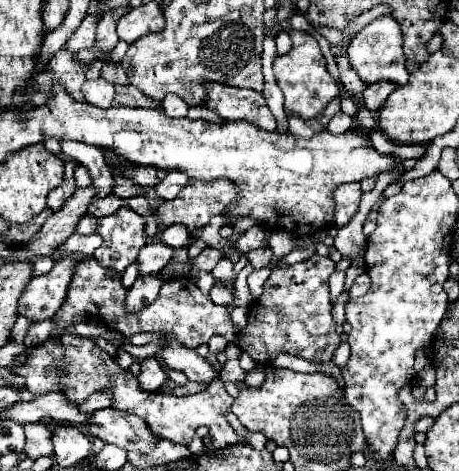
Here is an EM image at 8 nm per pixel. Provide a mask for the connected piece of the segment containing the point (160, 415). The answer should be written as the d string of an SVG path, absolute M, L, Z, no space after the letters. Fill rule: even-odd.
M56 333L54 337L64 347L64 359L58 365L58 375L64 375L60 385L66 393L66 397L70 397L72 401L78 401L78 405L96 391L112 391L114 393L114 403L112 403L114 409L130 411L130 413L142 417L150 425L150 429L154 429L154 433L158 433L158 437L162 437L162 439L168 439L168 441L180 443L180 445L188 445L192 441L196 429L206 425L209 429L213 450L224 449L234 443L246 443L244 437L234 433L234 429L228 425L226 417L222 415L226 409L232 407L234 397L226 391L224 383L218 377L204 391L200 391L196 395L188 395L188 397L176 397L170 393L144 393L142 389L138 389L136 377L132 373L126 373L126 369L122 369L110 353L96 347L92 339L78 337L72 333Z

